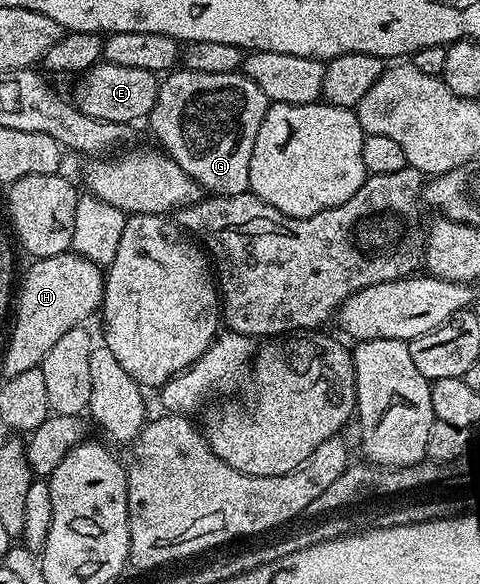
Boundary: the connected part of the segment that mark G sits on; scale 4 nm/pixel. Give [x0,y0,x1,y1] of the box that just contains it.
[148,69,268,195]

